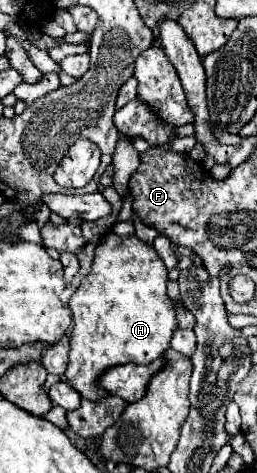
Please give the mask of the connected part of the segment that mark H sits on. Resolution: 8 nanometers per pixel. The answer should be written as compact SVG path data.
M117 233L97 245L91 271L69 299L73 333L65 379L81 397L89 401L109 397L111 393L99 385L107 369L125 363L153 363L169 349L177 319L165 285L167 267L153 245L143 243L135 235L119 237Z

